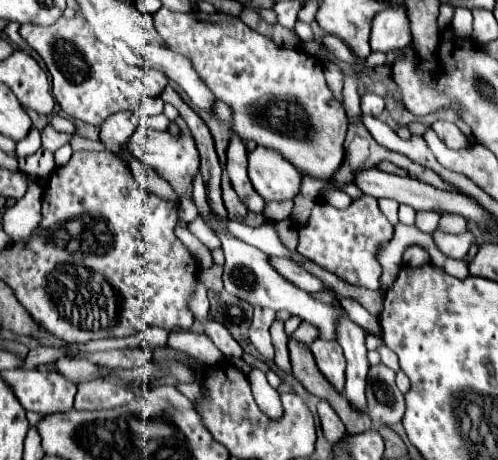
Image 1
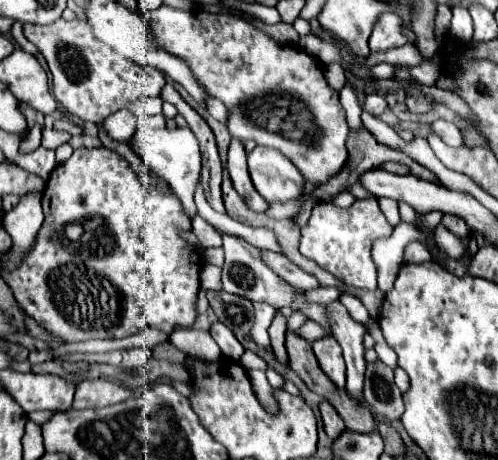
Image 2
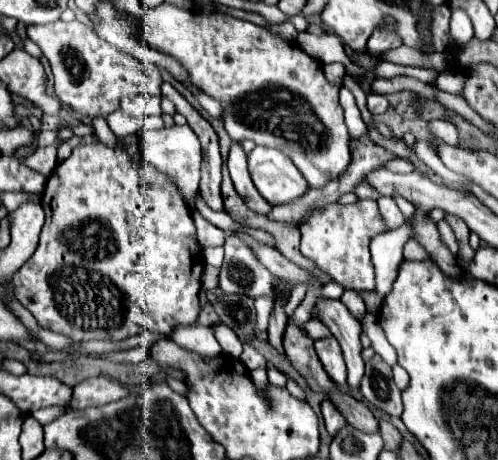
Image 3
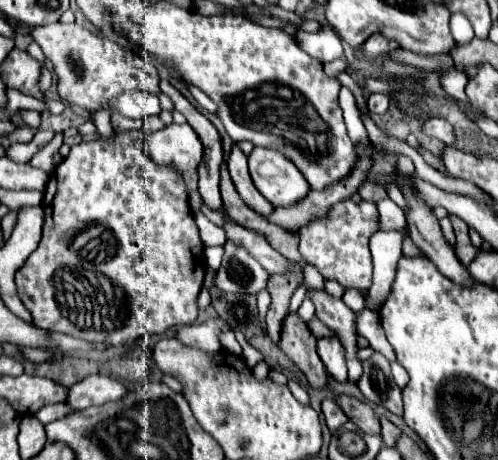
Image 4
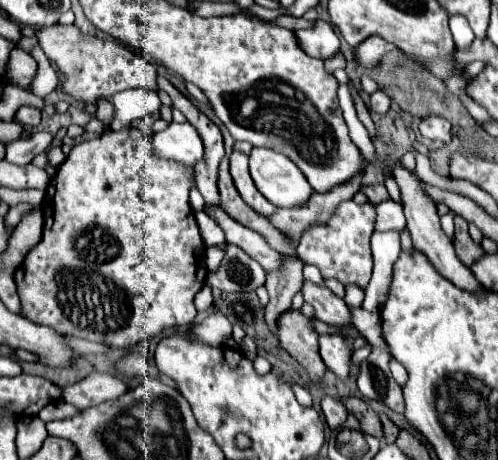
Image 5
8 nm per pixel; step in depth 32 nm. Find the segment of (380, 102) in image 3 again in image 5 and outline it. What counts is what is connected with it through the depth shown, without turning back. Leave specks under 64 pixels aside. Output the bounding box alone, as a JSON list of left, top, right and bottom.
[370,92,390,114]

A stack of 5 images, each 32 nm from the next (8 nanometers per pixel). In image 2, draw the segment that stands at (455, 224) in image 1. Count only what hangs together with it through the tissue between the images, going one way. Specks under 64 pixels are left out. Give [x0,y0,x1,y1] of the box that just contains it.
[442,214,470,236]

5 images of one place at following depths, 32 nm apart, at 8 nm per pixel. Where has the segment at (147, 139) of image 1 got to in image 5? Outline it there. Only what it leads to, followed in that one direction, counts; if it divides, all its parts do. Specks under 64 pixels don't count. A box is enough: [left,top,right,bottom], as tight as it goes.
[152,122,204,166]

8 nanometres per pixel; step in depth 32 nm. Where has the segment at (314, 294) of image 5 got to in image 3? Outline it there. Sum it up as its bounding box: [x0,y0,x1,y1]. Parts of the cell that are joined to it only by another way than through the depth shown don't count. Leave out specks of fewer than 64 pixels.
[320,300,364,390]

